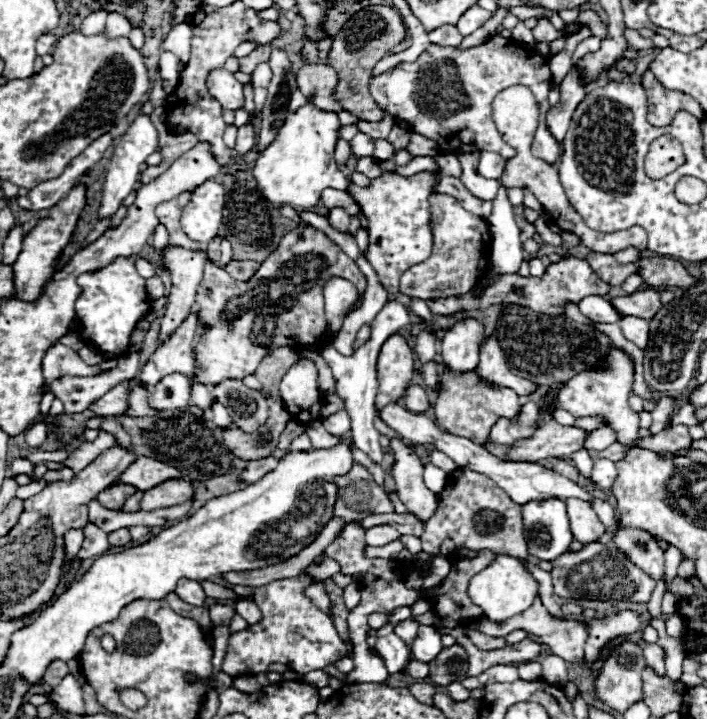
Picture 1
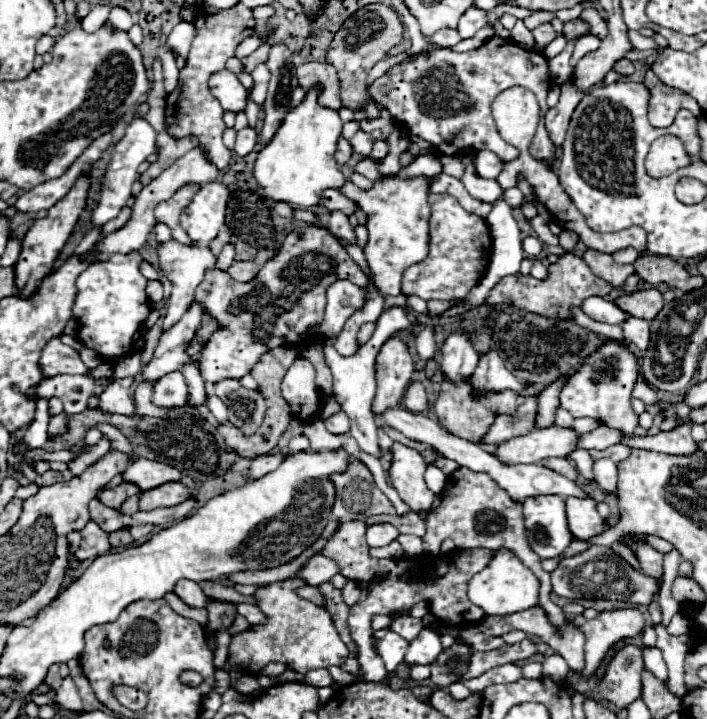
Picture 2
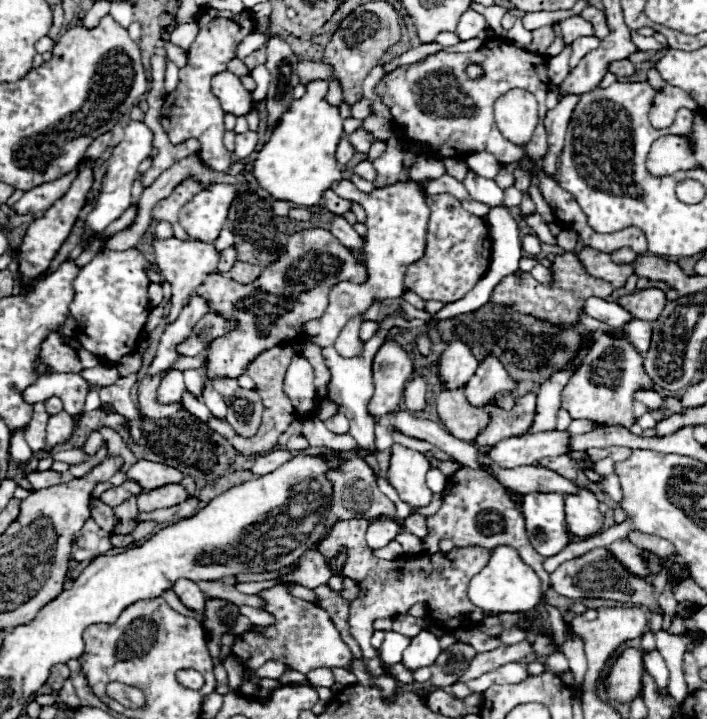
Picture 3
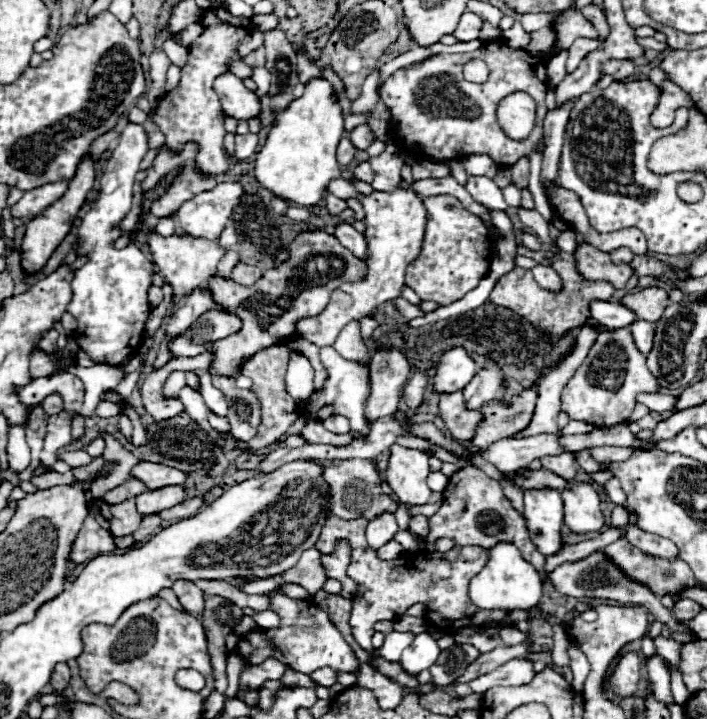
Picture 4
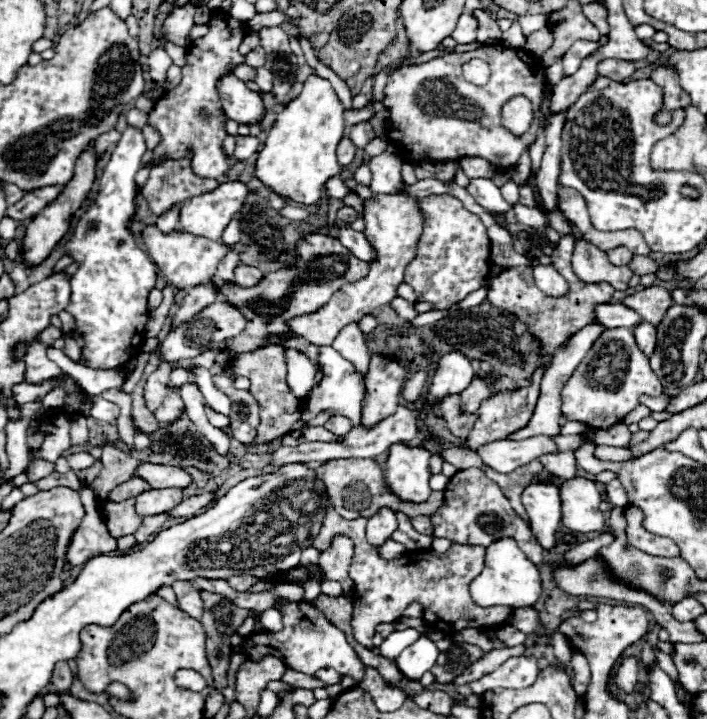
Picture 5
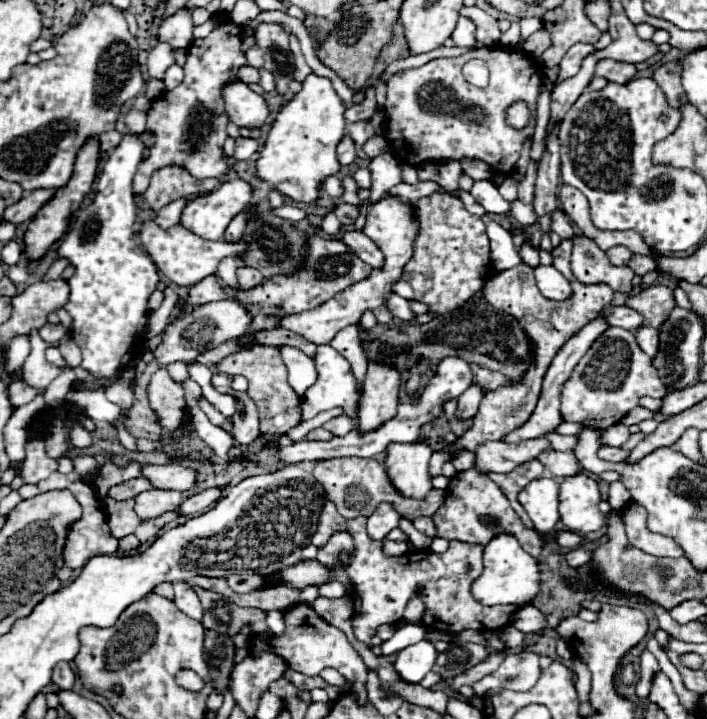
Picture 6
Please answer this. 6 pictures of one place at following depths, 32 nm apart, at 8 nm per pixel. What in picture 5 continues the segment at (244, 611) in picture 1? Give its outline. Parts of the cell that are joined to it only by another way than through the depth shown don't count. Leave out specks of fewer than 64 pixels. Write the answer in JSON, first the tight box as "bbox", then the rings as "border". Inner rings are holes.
{"bbox":[262,610,282,632],"border":[[[276,610],[262,612],[262,624],[264,624],[268,630],[272,630],[272,632],[280,632],[280,630],[282,630],[282,616],[276,618],[274,614],[276,614]]]}

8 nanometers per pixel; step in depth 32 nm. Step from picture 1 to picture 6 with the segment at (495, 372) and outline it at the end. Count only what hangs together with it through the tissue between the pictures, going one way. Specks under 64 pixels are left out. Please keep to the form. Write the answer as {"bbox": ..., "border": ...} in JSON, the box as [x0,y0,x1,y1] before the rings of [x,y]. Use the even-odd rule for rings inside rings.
{"bbox":[456,384,484,420],"border":[[[472,384],[460,398],[458,398],[458,406],[456,406],[456,418],[458,420],[468,420],[468,418],[474,418],[476,412],[478,412],[478,404],[482,400],[484,392]]]}

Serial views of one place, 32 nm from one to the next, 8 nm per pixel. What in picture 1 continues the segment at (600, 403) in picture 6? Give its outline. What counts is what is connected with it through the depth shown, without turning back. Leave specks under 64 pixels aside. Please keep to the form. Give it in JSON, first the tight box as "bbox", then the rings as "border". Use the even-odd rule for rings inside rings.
{"bbox":[558,348,638,446],"border":[[[610,348],[604,358],[600,360],[600,368],[588,368],[576,374],[576,378],[570,378],[558,394],[558,408],[568,410],[574,418],[580,416],[604,416],[608,420],[608,426],[616,432],[617,441],[624,446],[632,446],[634,440],[638,440],[638,414],[630,408],[628,398],[634,382],[634,360],[620,348]]]}

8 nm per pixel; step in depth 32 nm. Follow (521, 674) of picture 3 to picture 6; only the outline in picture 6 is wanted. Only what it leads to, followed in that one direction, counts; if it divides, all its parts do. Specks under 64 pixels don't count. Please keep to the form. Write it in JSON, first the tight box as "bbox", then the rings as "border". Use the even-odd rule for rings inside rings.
{"bbox":[472,652,540,696],"border":[[[522,652],[522,654],[508,656],[492,674],[488,674],[480,682],[472,684],[472,688],[478,696],[482,696],[486,690],[494,690],[494,688],[526,692],[536,684],[538,676],[540,676],[538,656],[532,652]]]}

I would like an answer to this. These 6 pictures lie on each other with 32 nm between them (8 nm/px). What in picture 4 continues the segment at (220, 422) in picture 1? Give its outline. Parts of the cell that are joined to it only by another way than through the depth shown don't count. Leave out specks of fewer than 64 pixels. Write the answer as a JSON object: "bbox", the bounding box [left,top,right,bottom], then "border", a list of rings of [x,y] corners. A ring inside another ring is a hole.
{"bbox":[200,370,228,414],"border":[[[208,370],[200,372],[200,392],[202,392],[204,402],[208,404],[208,408],[210,408],[212,412],[226,414],[228,404],[226,404],[226,400],[224,400],[224,394],[220,394],[220,392],[212,386],[212,374],[210,374]]]}

